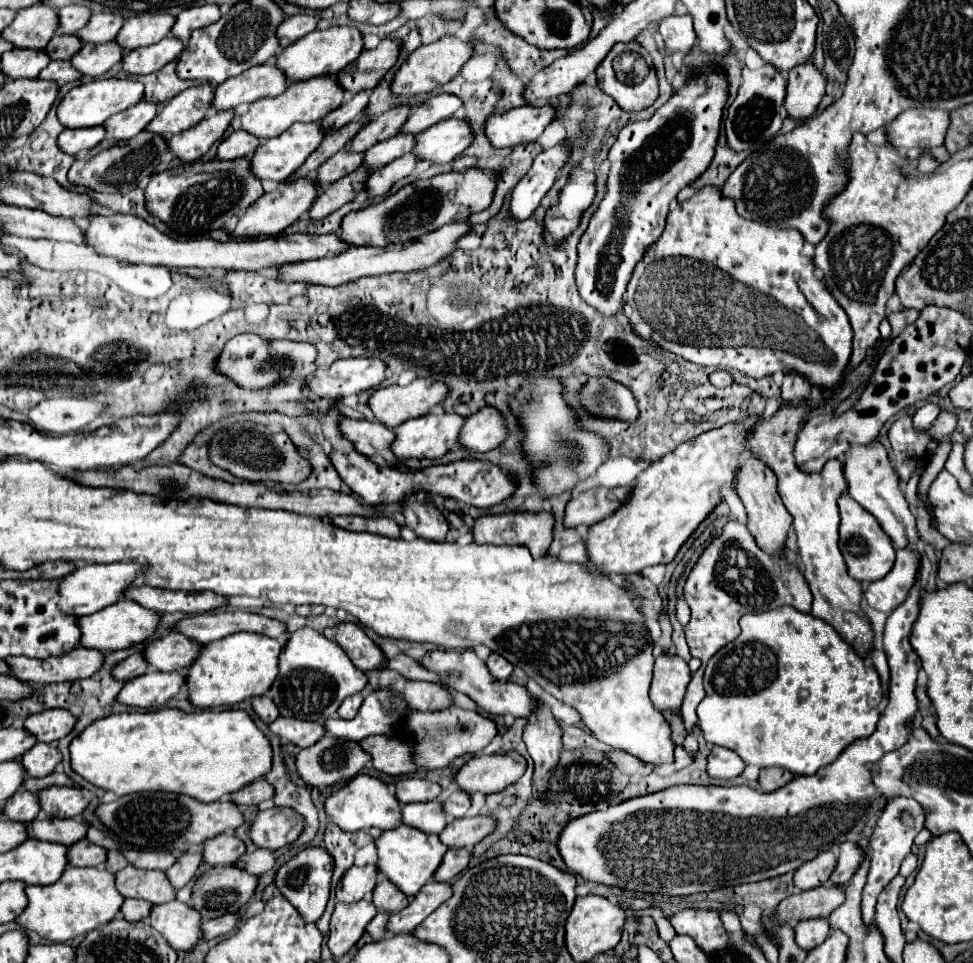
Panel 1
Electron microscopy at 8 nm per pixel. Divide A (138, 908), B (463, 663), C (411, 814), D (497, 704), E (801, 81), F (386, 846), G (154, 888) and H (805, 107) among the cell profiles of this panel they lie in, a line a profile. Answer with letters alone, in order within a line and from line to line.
A
B D
C
E H
F
G

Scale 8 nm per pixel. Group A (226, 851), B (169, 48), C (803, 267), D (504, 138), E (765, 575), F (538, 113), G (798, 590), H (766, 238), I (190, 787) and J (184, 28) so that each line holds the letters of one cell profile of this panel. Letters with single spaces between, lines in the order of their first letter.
A
B
C H
D F
E G
I
J

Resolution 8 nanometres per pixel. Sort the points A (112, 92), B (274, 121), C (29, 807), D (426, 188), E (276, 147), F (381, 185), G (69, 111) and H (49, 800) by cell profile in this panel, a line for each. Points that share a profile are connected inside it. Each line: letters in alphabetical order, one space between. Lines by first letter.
A G
B
C
D
E
F
H

